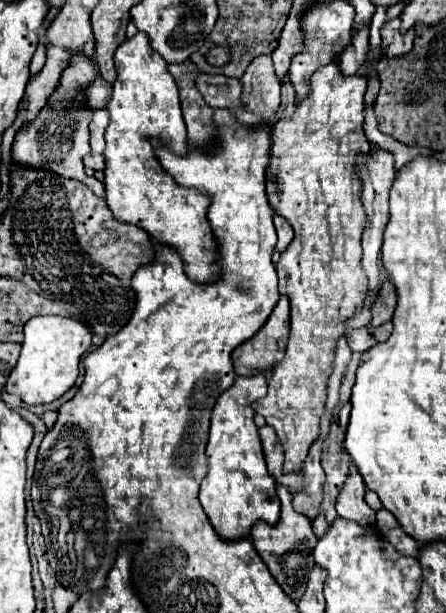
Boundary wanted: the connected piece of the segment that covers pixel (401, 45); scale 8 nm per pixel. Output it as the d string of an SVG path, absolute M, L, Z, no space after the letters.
M394 18L382 28L382 54L392 56L404 56L404 52L412 50L414 42L414 30L408 30L406 34L400 34L400 20Z

